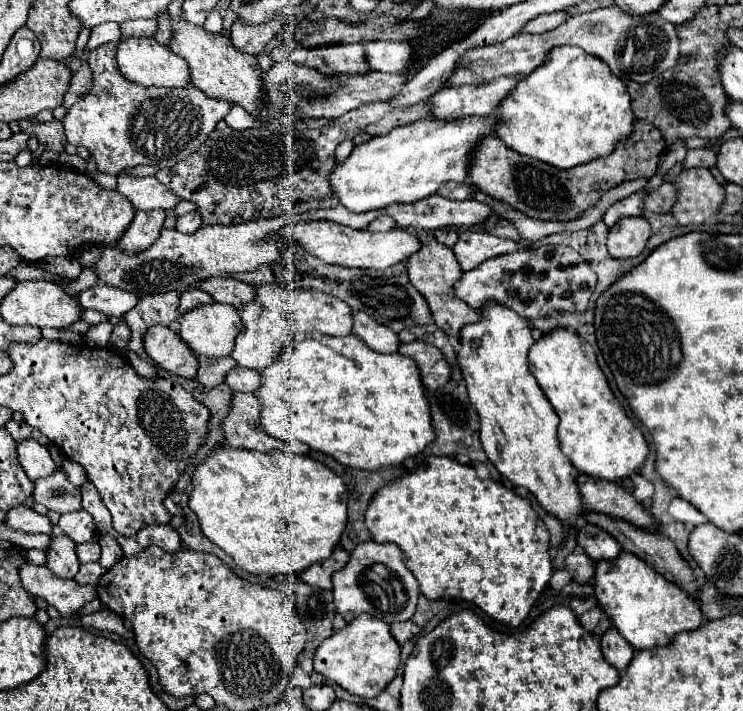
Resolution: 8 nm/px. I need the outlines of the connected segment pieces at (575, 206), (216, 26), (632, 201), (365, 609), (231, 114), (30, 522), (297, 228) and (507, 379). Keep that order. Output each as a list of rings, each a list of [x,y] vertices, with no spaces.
[[[636,121],[636,131],[626,145],[618,145],[610,157],[594,159],[574,169],[558,169],[538,159],[520,155],[506,147],[498,137],[486,137],[474,153],[474,165],[470,165],[470,179],[474,185],[492,199],[512,205],[526,217],[540,221],[574,221],[584,211],[592,209],[604,191],[632,179],[650,179],[656,175],[660,155],[666,151],[662,133],[648,121]]]
[[[212,11],[202,27],[206,31],[210,31],[210,33],[220,33],[222,31],[222,17],[220,17],[220,13],[218,11]]]
[[[638,191],[626,199],[616,201],[612,207],[606,209],[604,213],[604,223],[608,227],[614,227],[620,219],[624,217],[634,217],[634,215],[642,215],[644,213],[644,191]]]
[[[366,541],[352,551],[348,565],[332,575],[334,605],[346,623],[356,619],[360,613],[370,613],[386,623],[412,619],[420,589],[402,555],[402,549],[394,543]]]
[[[232,107],[228,111],[228,115],[224,117],[226,125],[230,129],[250,129],[250,127],[260,127],[260,125],[266,125],[266,121],[260,121],[256,117],[250,117],[250,113],[246,113],[242,107]]]
[[[20,505],[16,509],[10,509],[10,515],[6,519],[6,523],[12,529],[18,531],[26,531],[26,533],[52,533],[52,523],[46,515],[36,513],[34,509]]]
[[[332,221],[310,225],[294,225],[292,229],[282,229],[282,237],[298,239],[302,251],[316,255],[324,263],[336,263],[344,267],[360,267],[360,269],[382,269],[382,265],[396,265],[408,259],[412,253],[420,249],[420,239],[400,227],[394,227],[386,233],[370,233],[364,229],[348,229],[344,225],[334,225]]]
[[[490,303],[486,309],[482,309],[484,319],[480,323],[470,323],[462,327],[462,351],[458,353],[458,361],[462,367],[464,381],[468,385],[470,393],[470,403],[480,415],[480,439],[482,447],[488,455],[488,459],[494,463],[494,467],[512,483],[526,487],[540,507],[550,513],[552,517],[560,519],[564,525],[574,527],[578,519],[584,517],[584,503],[582,495],[576,485],[576,469],[570,463],[570,459],[562,453],[560,443],[558,443],[558,415],[542,389],[536,385],[536,379],[532,377],[528,369],[528,351],[534,345],[534,337],[530,333],[530,323],[518,317],[518,313],[506,309],[504,305]]]

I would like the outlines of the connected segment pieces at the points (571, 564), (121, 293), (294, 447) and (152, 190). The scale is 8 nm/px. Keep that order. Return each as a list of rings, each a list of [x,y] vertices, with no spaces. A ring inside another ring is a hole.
[[[578,551],[578,553],[572,553],[566,557],[566,571],[572,575],[572,579],[576,583],[590,583],[592,577],[594,577],[594,569],[596,569],[596,563],[594,559],[590,559],[586,553]]]
[[[102,283],[78,293],[78,301],[82,309],[98,309],[108,317],[122,317],[138,303],[138,299],[140,297],[132,291],[108,287]]]
[[[234,393],[234,405],[230,407],[230,417],[222,425],[226,433],[226,443],[234,449],[250,449],[268,453],[272,449],[282,449],[288,453],[310,453],[304,443],[288,443],[270,437],[260,425],[262,403],[254,393]]]
[[[120,173],[118,175],[118,193],[124,195],[136,209],[146,209],[146,211],[148,209],[174,209],[182,201],[176,193],[172,193],[168,187],[164,187],[156,177],[136,179],[136,177],[128,177],[128,175]]]

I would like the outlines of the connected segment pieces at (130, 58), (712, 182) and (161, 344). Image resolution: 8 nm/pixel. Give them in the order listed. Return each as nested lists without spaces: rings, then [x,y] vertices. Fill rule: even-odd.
[[[146,37],[146,39],[130,39],[130,41],[122,41],[118,45],[118,67],[122,67],[122,73],[144,87],[188,87],[192,83],[190,79],[190,69],[188,63],[182,61],[182,57],[178,57],[172,49],[166,49],[164,45],[158,45],[154,39]]]
[[[696,167],[682,171],[674,183],[678,187],[678,201],[672,215],[680,225],[710,223],[716,219],[726,193],[708,169]]]
[[[154,325],[144,335],[146,353],[166,371],[176,373],[180,377],[194,379],[198,373],[198,359],[188,349],[186,343],[180,341],[180,335],[166,325]]]

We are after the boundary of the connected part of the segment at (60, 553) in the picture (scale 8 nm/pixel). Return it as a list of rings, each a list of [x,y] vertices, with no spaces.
[[[66,535],[56,537],[54,545],[50,545],[46,555],[48,555],[46,567],[52,573],[56,573],[56,577],[74,579],[80,563],[78,563],[78,557],[74,553],[74,541],[70,541],[70,537],[66,537]]]

